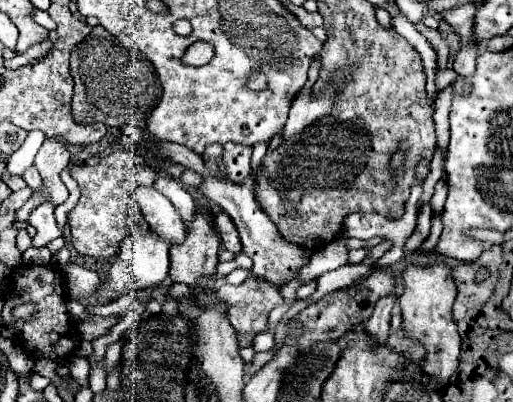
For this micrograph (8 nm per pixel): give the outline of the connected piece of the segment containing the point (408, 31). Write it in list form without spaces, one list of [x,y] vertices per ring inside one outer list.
[[[404,16],[392,18],[392,24],[394,24],[394,30],[396,30],[400,36],[404,36],[410,44],[414,44],[416,50],[418,50],[418,44],[424,44],[424,42],[426,42],[426,38],[416,30],[416,26],[414,26],[412,22],[408,22]]]

